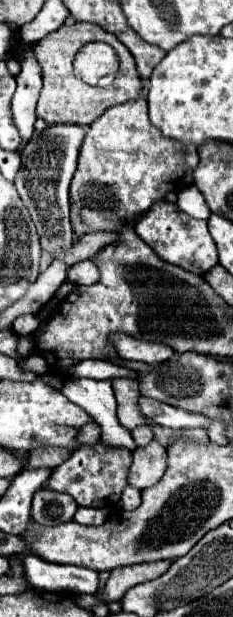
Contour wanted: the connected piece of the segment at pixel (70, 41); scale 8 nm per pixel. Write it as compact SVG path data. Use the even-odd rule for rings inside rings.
M74 23L74 25L64 25L56 31L56 35L48 35L46 39L42 39L40 45L36 45L36 57L38 63L42 67L42 79L44 79L44 87L38 99L38 107L36 113L40 119L44 119L48 125L92 125L106 109L138 99L144 87L144 81L140 79L138 71L136 71L136 61L132 57L132 53L108 31L104 31L98 25L92 23ZM92 41L104 41L108 45L112 45L120 57L120 71L114 79L114 85L110 87L92 87L86 85L82 79L74 77L74 55L78 53L78 49L82 49L86 43Z

